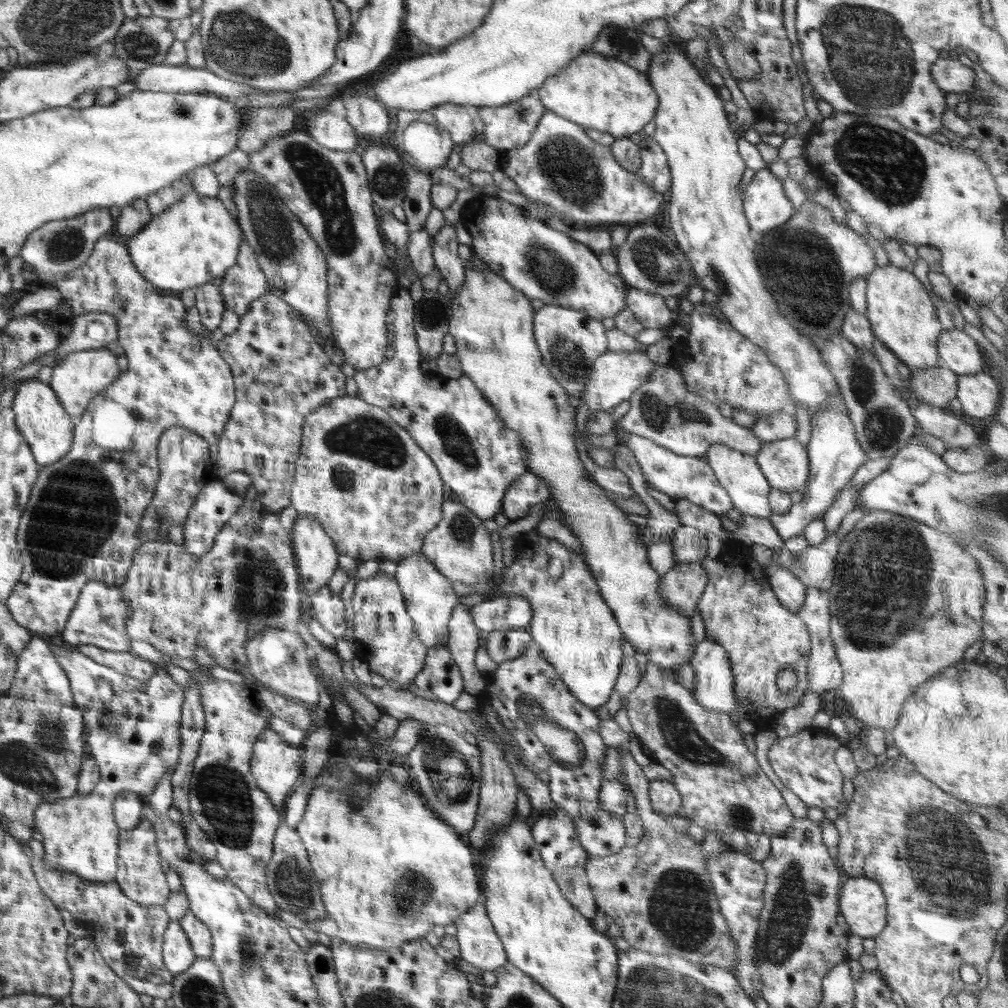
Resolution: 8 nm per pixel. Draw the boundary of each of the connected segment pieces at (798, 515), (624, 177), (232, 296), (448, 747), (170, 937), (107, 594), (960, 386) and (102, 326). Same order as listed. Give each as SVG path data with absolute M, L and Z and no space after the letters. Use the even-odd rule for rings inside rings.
M836 392L825 402L811 419L812 436L806 450L810 476L806 480L806 493L803 500L793 504L784 514L770 515L769 521L782 540L794 538L803 534L808 523L816 517L824 518L824 513L833 504L840 490L849 485L854 473L868 460L864 448L859 446L855 427L849 417L847 405L841 392Z
M551 110L544 111L532 133L522 147L500 151L499 170L516 182L524 196L554 208L564 214L565 224L592 224L606 226L606 222L627 226L630 222L643 222L659 210L662 193L656 192L640 174L625 170L615 160L610 147L594 142L586 135L585 127L570 122Z
M244 232L236 264L226 270L222 276L222 284L218 287L224 297L224 310L240 316L248 310L252 301L270 291L267 278Z
M424 723L418 744L407 757L410 766L407 772L414 774L416 789L436 816L463 837L473 829L479 806L479 790L482 783L480 753L482 752L478 746L466 742L463 735L453 728L444 724Z
M170 921L164 931L162 958L173 976L181 975L197 959L190 939L179 922Z
M89 581L82 590L82 600L77 600L77 606L73 608L66 623L65 643L74 646L74 649L93 645L112 652L128 651L131 649L132 641L127 630L129 616L130 604L123 597L120 587L100 581Z
M988 371L958 375L956 398L968 416L993 420L1001 402L1002 389Z
M88 312L75 317L71 333L54 349L61 362L70 353L101 349L118 338L118 322L108 312Z

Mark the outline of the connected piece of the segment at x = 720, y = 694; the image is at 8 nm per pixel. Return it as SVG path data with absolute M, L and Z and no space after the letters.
M705 639L697 644L690 664L696 681L692 692L694 701L706 709L734 715L738 708L738 697L734 693L736 679L726 650L713 640Z

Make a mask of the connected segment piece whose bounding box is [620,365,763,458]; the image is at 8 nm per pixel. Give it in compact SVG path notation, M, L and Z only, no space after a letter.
M656 365L649 380L642 384L630 401L630 410L624 414L620 424L624 431L652 440L660 447L674 454L702 458L714 444L727 444L742 454L758 454L763 444L751 430L738 426L732 418L724 417L718 408L704 398L694 395L686 389L682 376L669 366Z

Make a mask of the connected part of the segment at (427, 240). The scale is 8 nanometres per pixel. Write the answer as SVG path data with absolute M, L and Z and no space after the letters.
M428 229L411 231L408 235L408 257L419 274L420 280L435 269L433 260L432 235Z

